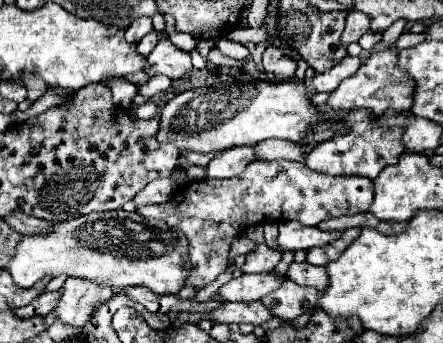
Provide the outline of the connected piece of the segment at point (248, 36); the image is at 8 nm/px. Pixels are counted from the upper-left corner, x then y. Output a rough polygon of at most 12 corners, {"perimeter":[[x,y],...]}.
{"perimeter":[[238,27],[229,34],[233,42],[263,42],[269,34],[263,28]]}

